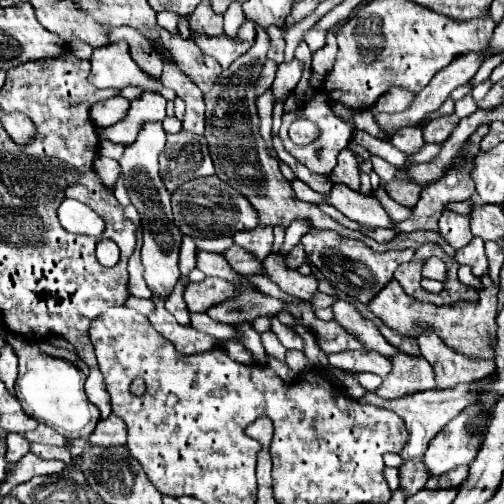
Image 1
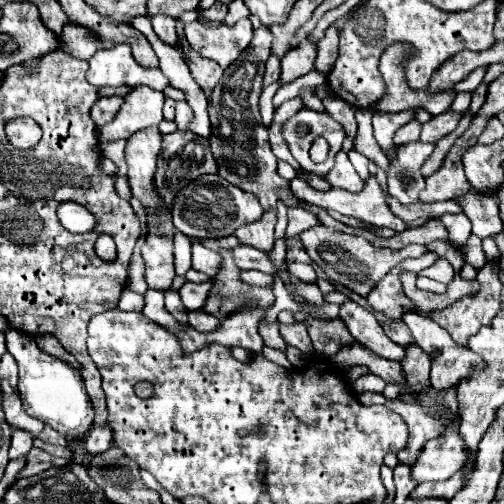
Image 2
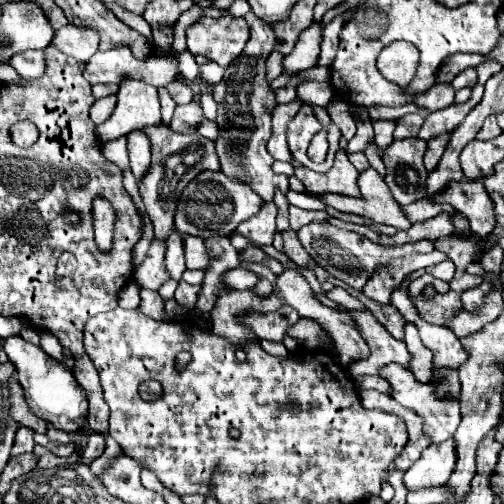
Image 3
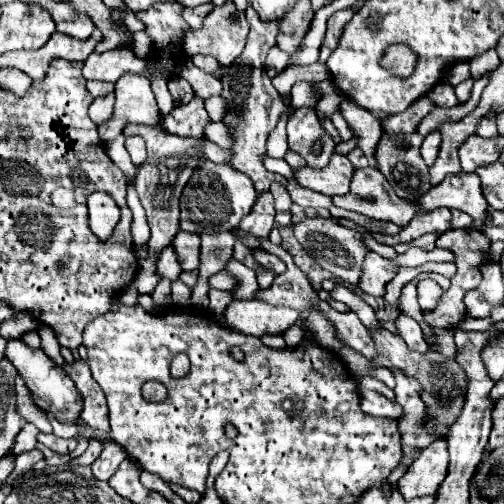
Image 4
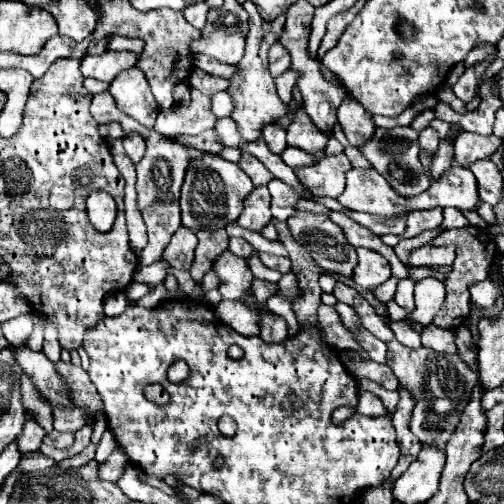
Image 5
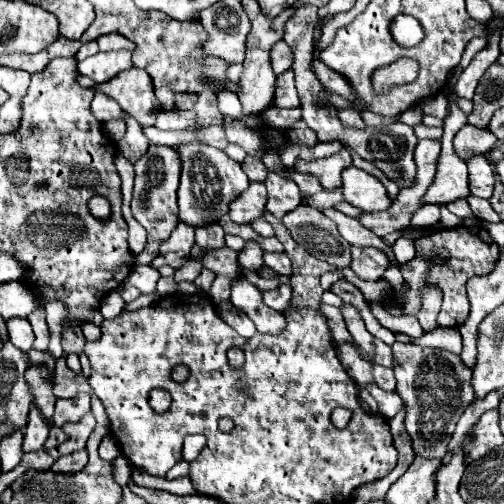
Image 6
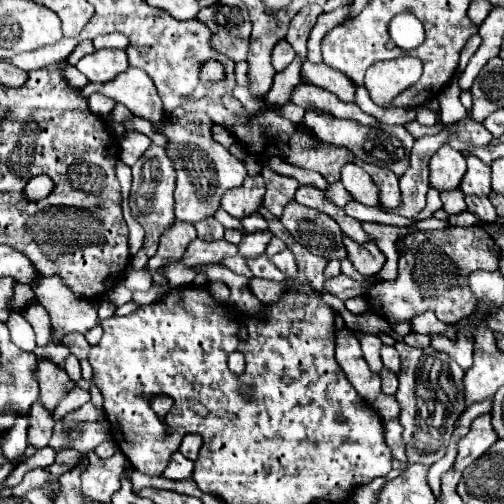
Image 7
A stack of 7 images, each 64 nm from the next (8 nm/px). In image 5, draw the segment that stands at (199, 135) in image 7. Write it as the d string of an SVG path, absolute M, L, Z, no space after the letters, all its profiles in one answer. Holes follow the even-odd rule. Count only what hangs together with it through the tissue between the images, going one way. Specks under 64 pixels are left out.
M202 152L200 158L190 160L182 184L182 224L190 230L216 230L224 228L226 222L234 222L240 214L240 204L248 192L252 192L252 180L238 168L236 162L224 160L220 154Z

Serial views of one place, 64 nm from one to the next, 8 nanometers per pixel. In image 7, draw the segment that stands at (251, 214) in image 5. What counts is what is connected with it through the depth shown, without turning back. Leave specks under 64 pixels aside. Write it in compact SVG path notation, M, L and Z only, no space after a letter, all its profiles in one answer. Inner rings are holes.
M248 174L242 186L224 192L220 206L234 218L244 218L258 210L264 198L264 178L260 174Z

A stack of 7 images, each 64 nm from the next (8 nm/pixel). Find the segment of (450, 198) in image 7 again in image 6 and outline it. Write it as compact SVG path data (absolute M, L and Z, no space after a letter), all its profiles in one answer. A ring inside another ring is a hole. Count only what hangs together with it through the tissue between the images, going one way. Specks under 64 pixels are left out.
M454 200L454 202L448 202L448 204L446 204L446 208L448 208L452 214L460 216L460 218L464 218L464 216L472 216L470 206L468 206L468 202L466 202L466 200Z

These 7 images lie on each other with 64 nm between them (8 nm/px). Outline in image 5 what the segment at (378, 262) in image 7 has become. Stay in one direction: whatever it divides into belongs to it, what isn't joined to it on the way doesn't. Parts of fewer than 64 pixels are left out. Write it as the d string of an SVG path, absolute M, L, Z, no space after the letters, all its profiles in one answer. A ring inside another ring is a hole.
M356 248L356 254L358 254L358 264L352 276L356 286L364 290L372 290L374 286L390 278L390 264L382 254L368 248Z

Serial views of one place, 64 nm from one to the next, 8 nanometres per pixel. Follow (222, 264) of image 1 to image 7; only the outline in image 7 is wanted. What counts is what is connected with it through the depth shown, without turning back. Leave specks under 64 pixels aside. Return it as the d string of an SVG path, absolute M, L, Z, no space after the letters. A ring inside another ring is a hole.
M176 220L168 232L162 234L158 252L148 260L148 268L158 268L168 262L178 262L178 258L184 254L186 246L196 238L196 228L190 226L188 222Z

